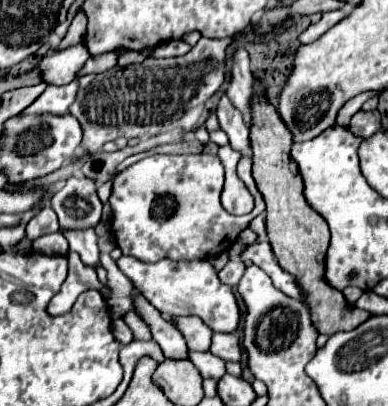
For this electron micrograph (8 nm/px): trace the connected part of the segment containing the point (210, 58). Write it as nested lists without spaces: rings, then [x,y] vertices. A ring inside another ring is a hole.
[[[239,34],[227,38],[201,38],[185,56],[179,58],[147,58],[141,64],[125,68],[109,68],[97,74],[95,80],[83,90],[71,114],[83,124],[81,150],[85,154],[97,152],[105,142],[119,136],[141,138],[165,132],[169,124],[177,122],[187,110],[209,100],[225,82],[225,50],[237,40]]]

